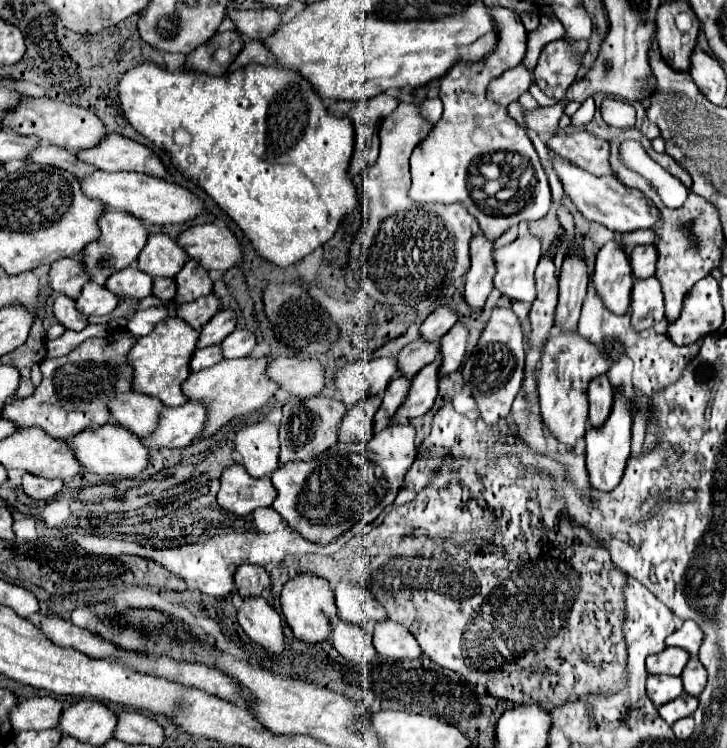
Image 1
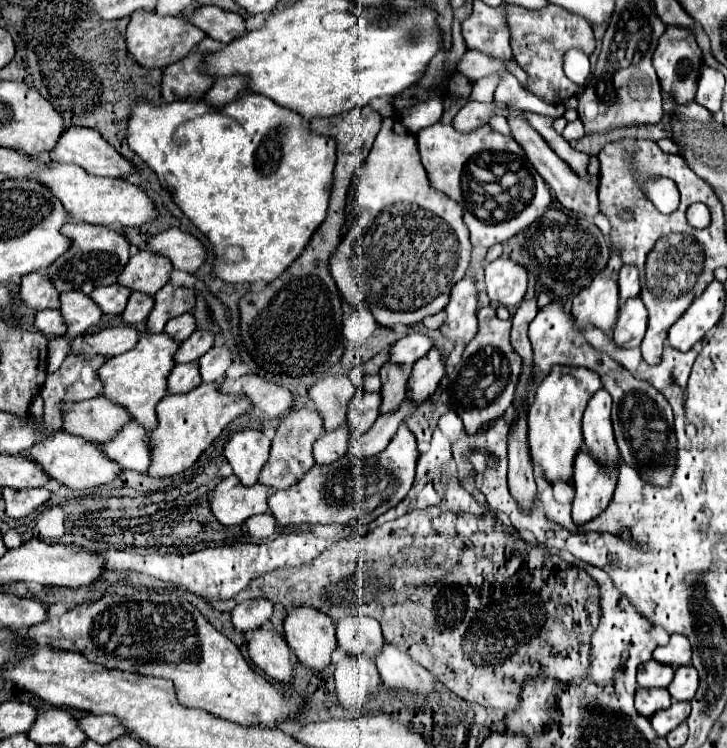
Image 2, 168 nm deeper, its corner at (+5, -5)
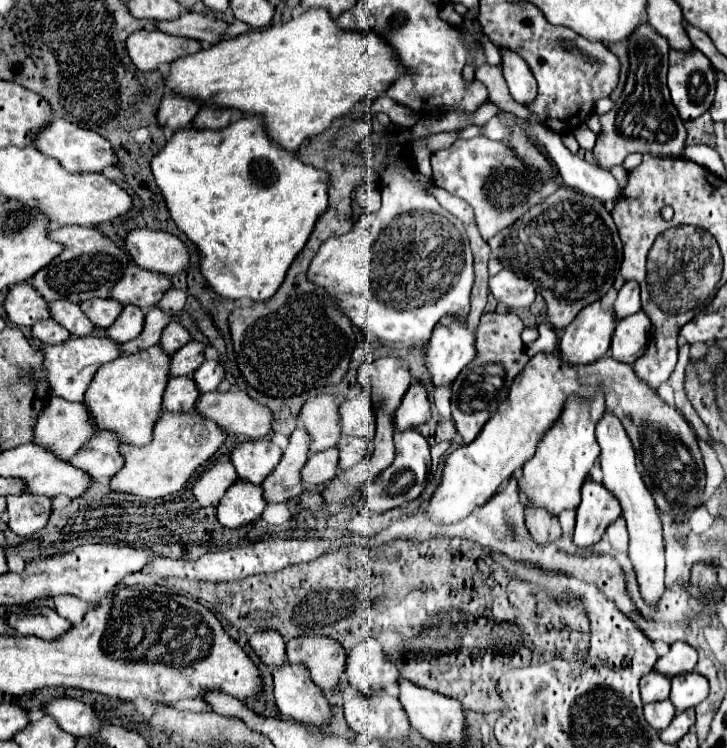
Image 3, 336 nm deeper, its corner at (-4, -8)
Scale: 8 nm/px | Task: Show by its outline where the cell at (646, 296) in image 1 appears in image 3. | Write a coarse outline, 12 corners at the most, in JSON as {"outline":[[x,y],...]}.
{"outline":[[640,310],[616,324],[612,358],[634,364],[648,346]]}

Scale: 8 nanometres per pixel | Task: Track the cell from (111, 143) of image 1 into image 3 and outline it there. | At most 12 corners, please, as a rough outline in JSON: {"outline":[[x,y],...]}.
{"outline":[[52,118],[32,142],[68,172],[116,164],[108,140]]}

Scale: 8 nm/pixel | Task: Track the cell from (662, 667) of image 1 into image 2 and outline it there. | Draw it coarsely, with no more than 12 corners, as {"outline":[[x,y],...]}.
{"outline":[[659,661],[639,665],[639,687],[669,687],[675,675]]}

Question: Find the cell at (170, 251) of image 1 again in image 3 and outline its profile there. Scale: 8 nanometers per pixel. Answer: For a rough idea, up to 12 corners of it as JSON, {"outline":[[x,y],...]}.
{"outline":[[140,270],[120,278],[110,298],[124,306],[150,308],[172,284],[166,276]]}

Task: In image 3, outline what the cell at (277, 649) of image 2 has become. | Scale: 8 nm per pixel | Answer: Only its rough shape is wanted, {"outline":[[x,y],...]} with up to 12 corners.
{"outline":[[304,666],[272,670],[278,710],[324,732],[332,708]]}

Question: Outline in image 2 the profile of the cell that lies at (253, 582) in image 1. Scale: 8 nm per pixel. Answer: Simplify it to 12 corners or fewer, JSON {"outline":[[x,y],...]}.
{"outline":[[267,599],[243,601],[233,609],[233,625],[247,633],[271,619]]}

